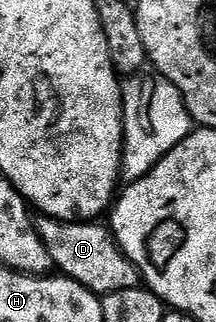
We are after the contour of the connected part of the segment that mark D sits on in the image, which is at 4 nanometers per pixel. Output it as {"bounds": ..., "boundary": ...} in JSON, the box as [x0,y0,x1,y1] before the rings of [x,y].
{"bounds":[34,216,142,296],"boundary":[[[43,216],[37,217],[34,222],[36,234],[50,254],[53,267],[63,277],[74,280],[82,284],[82,288],[101,296],[110,292],[126,292],[140,286],[142,279],[138,268],[120,251],[111,229],[107,225],[99,226],[100,224],[96,220],[63,222]]]}

